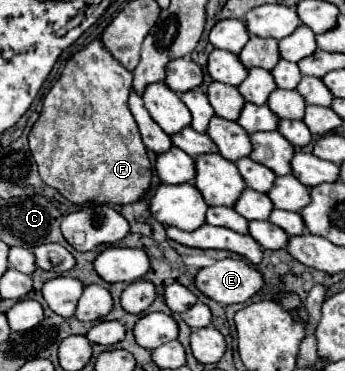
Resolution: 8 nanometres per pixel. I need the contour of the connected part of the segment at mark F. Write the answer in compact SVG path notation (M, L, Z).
M94 40L84 50L74 54L66 64L62 76L44 98L38 122L34 124L28 142L30 152L38 164L42 180L56 188L66 200L74 204L100 202L126 206L142 200L150 192L152 164L148 150L140 138L136 120L128 110L128 94L132 90L132 72L120 66L100 40Z

